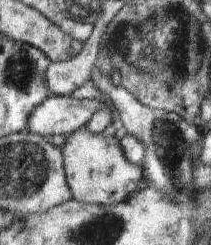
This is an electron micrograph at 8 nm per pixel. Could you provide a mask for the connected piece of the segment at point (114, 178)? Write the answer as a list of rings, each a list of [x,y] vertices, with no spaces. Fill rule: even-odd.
[[[84,127],[70,136],[62,149],[65,152],[68,180],[75,198],[80,202],[116,206],[144,186],[146,171],[127,157],[122,139],[96,134]]]

